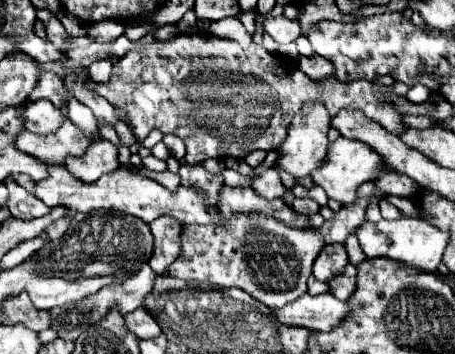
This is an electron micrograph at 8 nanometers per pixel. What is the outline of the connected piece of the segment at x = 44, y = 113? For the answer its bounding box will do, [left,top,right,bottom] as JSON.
[17,99,65,133]

